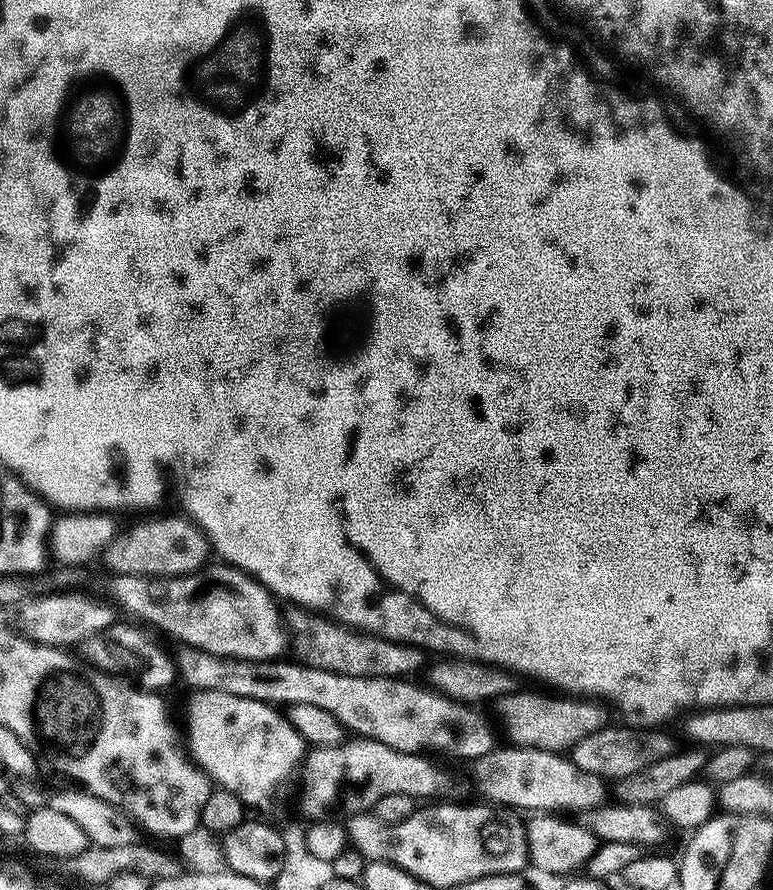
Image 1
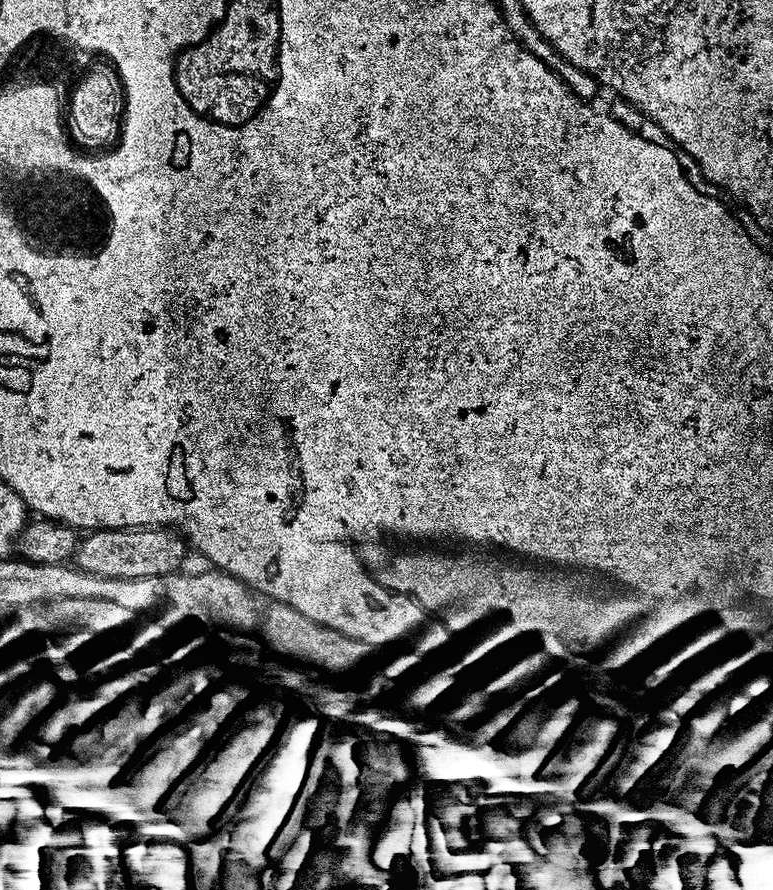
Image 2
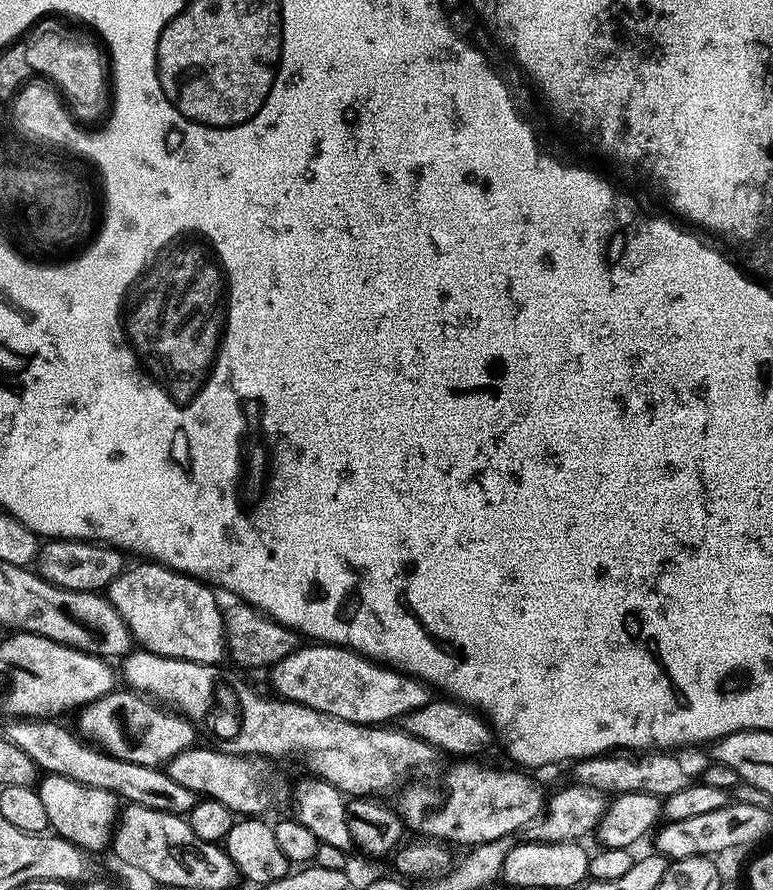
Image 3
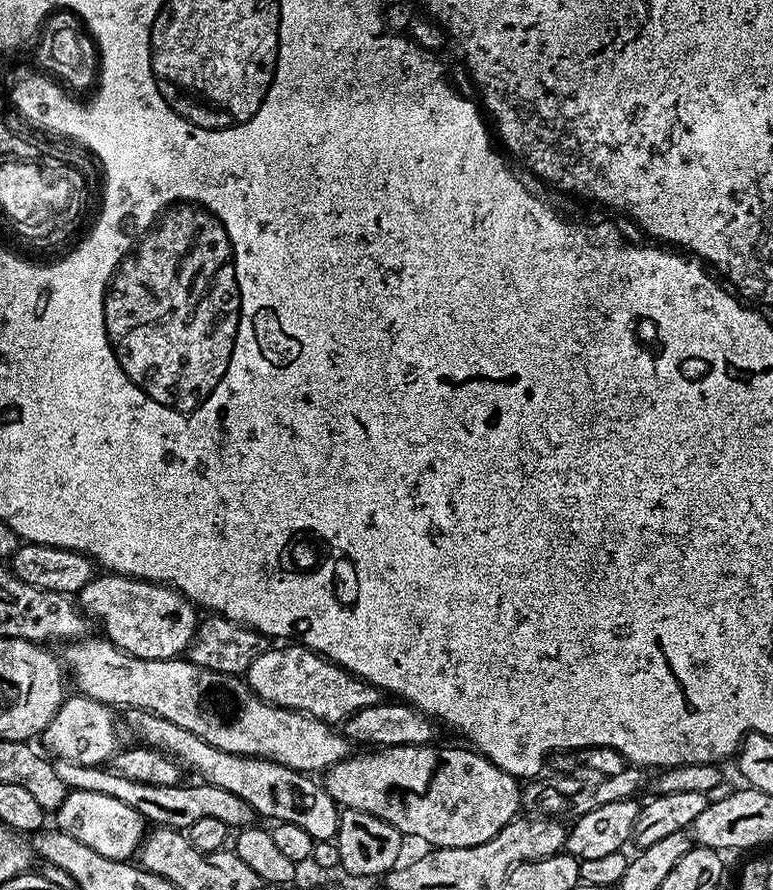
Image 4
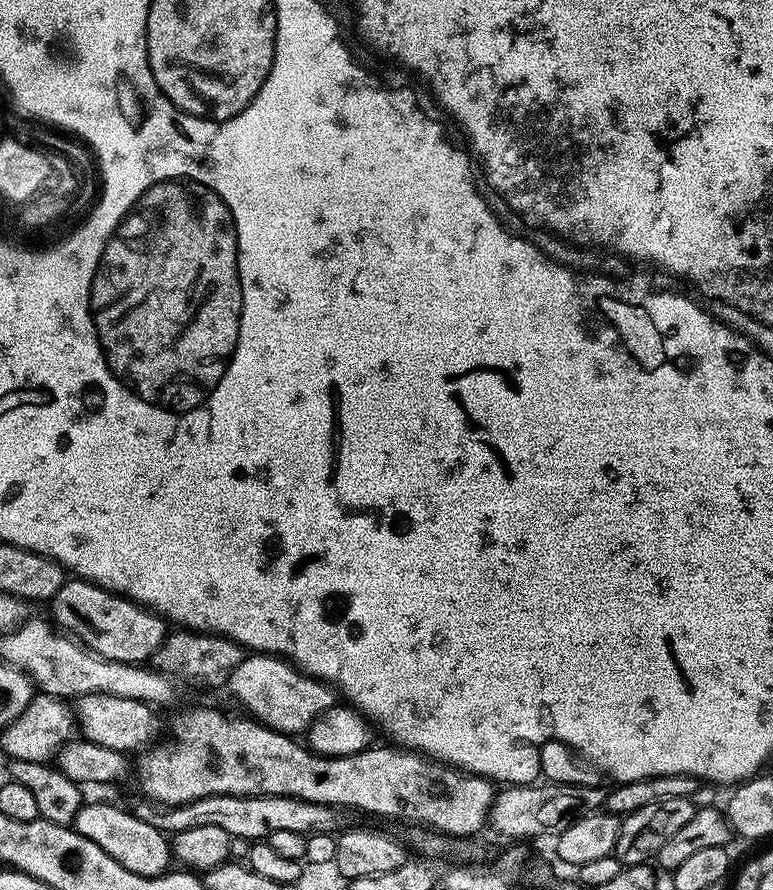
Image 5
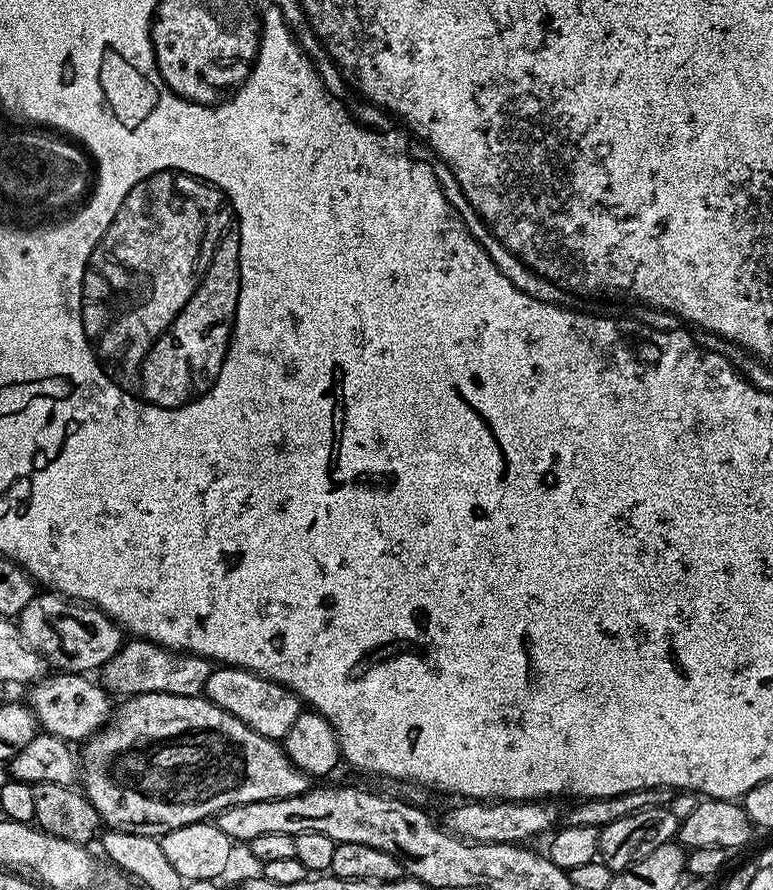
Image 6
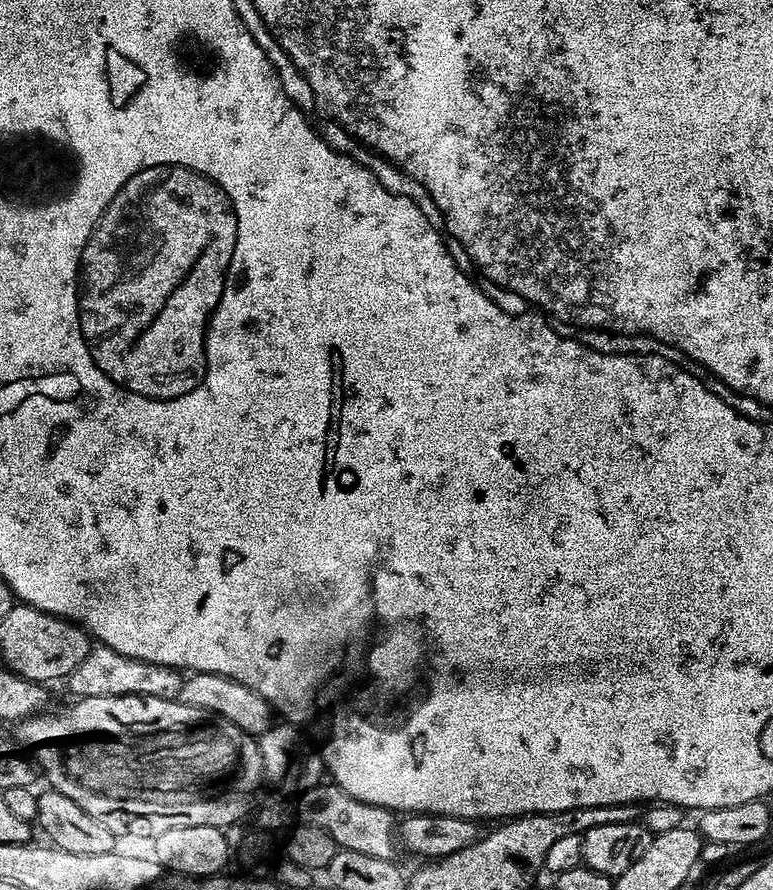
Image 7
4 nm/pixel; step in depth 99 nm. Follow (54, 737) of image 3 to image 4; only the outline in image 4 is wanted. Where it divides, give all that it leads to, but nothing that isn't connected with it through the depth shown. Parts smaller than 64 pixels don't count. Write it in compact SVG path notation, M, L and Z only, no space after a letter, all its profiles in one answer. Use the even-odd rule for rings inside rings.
M56 760L58 778L66 782L69 790L91 790L98 794L106 794L117 802L126 802L130 810L138 810L149 825L161 828L188 830L196 822L206 818L224 822L230 830L249 827L253 823L254 813L251 806L238 794L230 794L230 790L222 790L222 786L194 782L181 782L170 786L154 786L146 782L134 782L122 774L113 772L111 767L98 764L76 764L73 760Z

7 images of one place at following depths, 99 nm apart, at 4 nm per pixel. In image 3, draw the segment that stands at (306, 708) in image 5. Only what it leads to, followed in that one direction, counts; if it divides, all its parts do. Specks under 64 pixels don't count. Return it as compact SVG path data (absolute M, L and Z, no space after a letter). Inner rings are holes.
M314 642L308 647L298 646L286 654L286 658L272 665L271 691L279 699L337 716L346 722L377 726L399 721L429 702L430 688L423 680L377 664L367 656L359 656L357 652L341 648L338 644Z

